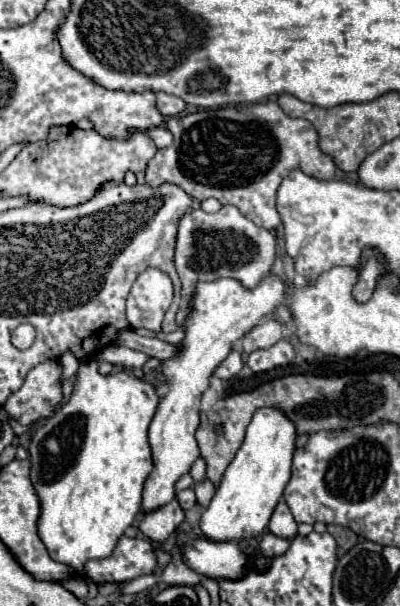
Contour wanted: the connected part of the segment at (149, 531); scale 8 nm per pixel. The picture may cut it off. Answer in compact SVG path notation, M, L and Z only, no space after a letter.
M174 498L172 502L152 510L152 512L144 512L144 518L138 520L138 530L154 542L164 542L182 520L184 520L184 512L182 512L178 500Z

